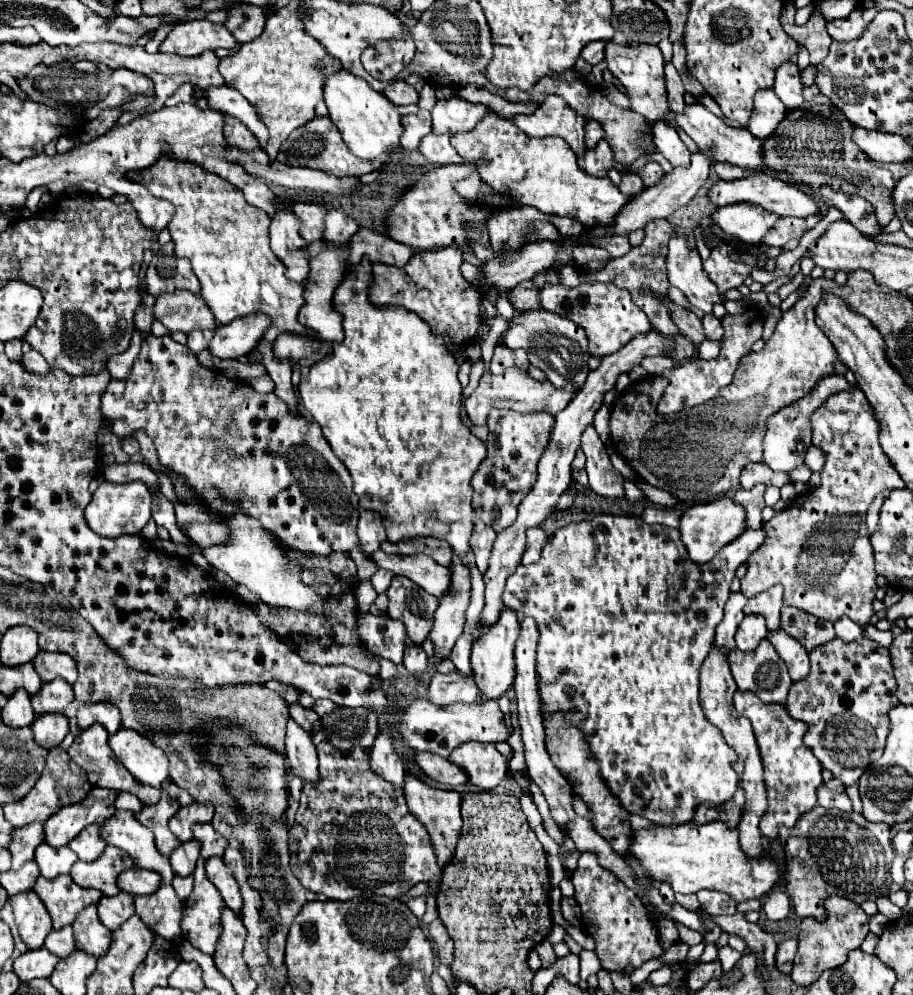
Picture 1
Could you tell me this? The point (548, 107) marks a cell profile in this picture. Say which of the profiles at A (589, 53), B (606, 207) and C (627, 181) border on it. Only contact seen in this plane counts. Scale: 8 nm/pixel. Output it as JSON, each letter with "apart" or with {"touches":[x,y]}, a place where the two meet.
{"A":"apart","B":{"touches":[545,136]},"C":"apart"}

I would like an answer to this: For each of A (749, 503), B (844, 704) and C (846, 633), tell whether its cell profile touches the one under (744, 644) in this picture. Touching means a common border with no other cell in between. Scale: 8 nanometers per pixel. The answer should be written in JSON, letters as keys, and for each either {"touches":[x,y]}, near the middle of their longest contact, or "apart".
{"A":"apart","B":"apart","C":"apart"}

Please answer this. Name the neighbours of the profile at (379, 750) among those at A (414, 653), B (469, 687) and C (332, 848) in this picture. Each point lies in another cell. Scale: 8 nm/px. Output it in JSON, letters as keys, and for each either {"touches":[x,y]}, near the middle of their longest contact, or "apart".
{"A":"apart","B":"apart","C":{"touches":[380,776]}}

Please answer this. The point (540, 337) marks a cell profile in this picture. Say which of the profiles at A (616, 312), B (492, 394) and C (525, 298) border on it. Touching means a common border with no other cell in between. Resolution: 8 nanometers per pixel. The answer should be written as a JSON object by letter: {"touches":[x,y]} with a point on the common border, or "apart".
{"A":{"touches":[574,323]},"B":{"touches":[563,383]},"C":{"touches":[531,308]}}

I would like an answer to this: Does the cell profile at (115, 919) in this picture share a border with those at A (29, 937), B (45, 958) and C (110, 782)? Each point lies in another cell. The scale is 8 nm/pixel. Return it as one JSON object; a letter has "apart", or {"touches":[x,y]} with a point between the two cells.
{"A":"apart","B":"apart","C":"apart"}

